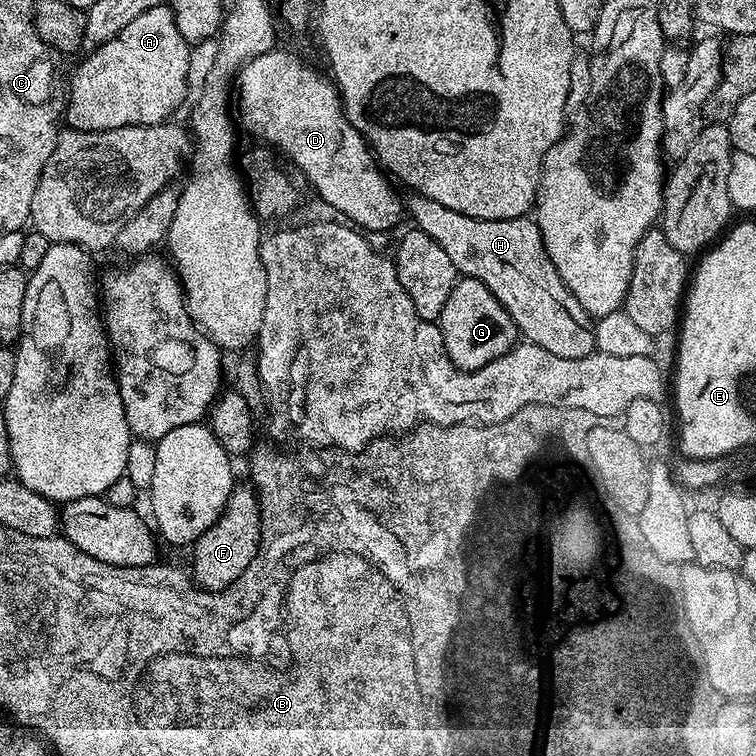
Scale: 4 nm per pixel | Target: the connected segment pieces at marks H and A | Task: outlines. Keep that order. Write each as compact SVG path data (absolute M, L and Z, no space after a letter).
M415 194L409 195L409 197L406 200L406 212L409 217L412 215L412 220L416 223L413 225L419 231L430 234L430 238L434 238L434 242L438 242L438 246L442 246L442 250L446 250L446 255L450 257L450 262L454 262L456 271L461 277L480 280L487 286L490 294L494 294L494 298L498 298L498 302L502 302L502 306L510 314L510 318L514 318L519 335L527 343L542 346L542 350L550 350L550 354L558 354L558 358L586 358L591 352L596 351L596 329L593 317L589 316L585 308L580 305L578 298L574 298L574 294L570 294L570 290L562 282L558 270L554 270L554 262L550 262L550 254L546 254L546 246L542 242L540 227L536 225L535 219L523 215L518 218L506 218L505 220L479 220L478 218L470 218L466 214L458 214L458 210L444 208L442 202L434 202L434 198L426 198Z
M161 6L151 8L130 26L126 26L114 38L110 38L98 48L87 53L88 57L76 68L72 76L72 85L66 88L66 124L68 128L77 128L83 132L105 132L115 128L125 128L135 124L162 124L176 108L176 100L180 100L188 92L188 72L184 69L184 51L190 45L178 34L178 26L174 22L174 14Z

